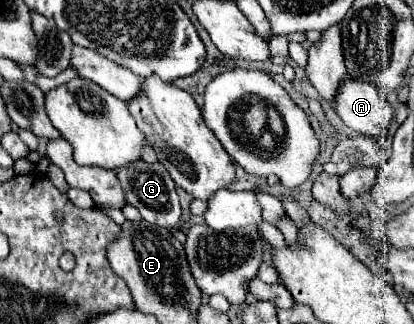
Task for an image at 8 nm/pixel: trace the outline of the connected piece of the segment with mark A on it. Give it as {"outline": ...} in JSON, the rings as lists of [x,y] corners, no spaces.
{"outline":[[[347,79],[347,83],[343,83],[343,87],[339,89],[339,99],[335,99],[335,111],[349,129],[369,137],[385,137],[393,119],[393,109],[379,95],[379,89],[371,87],[371,83],[355,83],[353,79]]]}

